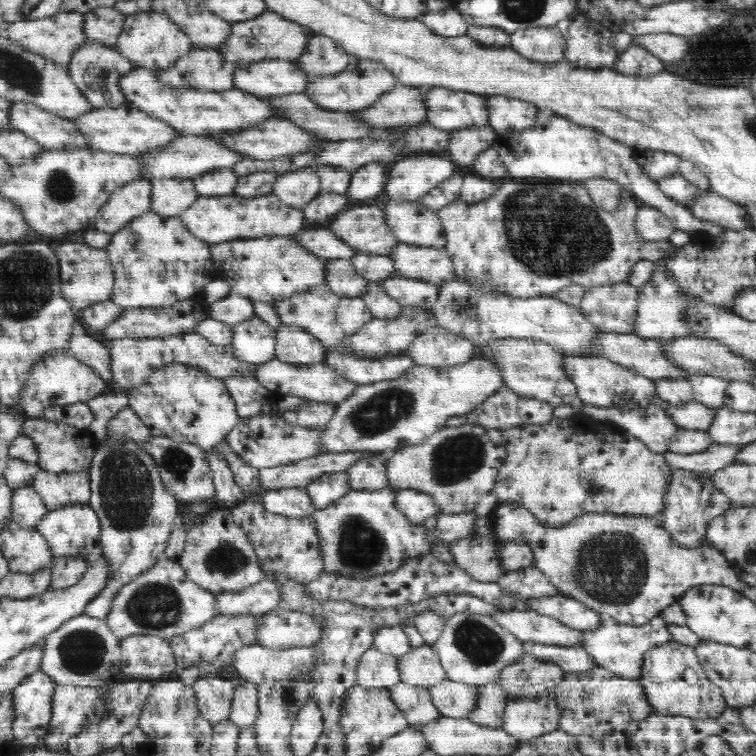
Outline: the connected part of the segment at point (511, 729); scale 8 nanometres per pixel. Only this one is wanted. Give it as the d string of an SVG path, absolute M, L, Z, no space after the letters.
M554 690L533 699L511 698L502 714L502 728L521 742L531 741L558 730L562 711L554 699Z

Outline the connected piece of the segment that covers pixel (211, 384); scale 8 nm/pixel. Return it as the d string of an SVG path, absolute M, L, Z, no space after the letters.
M170 363L161 366L128 393L130 407L150 428L152 435L195 444L205 451L224 441L240 420L236 403L226 391L224 380L187 364Z

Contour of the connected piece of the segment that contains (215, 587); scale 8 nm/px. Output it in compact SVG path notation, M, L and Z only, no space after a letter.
M219 508L205 518L194 530L188 531L186 546L176 561L184 568L186 578L214 595L236 593L267 579L244 530L234 522L228 508Z

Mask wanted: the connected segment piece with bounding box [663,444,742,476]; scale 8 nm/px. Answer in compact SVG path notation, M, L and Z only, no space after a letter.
M714 444L694 454L663 453L672 469L689 470L698 476L711 476L717 470L735 463L735 456L742 445Z

